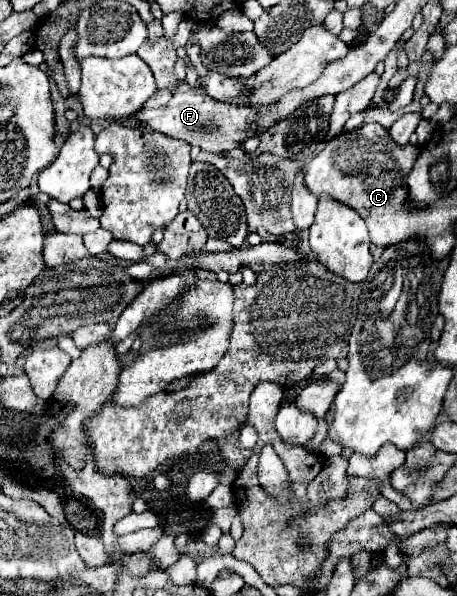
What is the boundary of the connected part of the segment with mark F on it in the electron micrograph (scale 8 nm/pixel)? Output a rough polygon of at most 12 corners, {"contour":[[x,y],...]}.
{"contour":[[180,81],[136,119],[224,153],[244,141],[256,109],[212,101]]}

